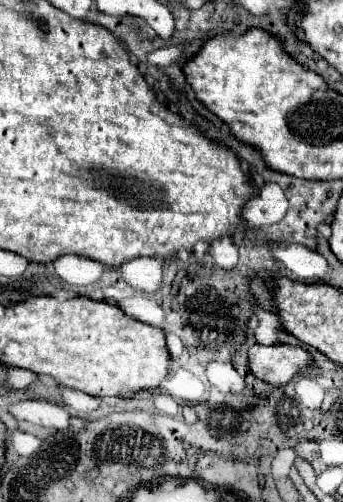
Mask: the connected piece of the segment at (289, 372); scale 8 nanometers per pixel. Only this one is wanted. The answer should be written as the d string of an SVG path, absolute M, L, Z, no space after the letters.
M255 345L249 349L249 367L259 379L283 387L303 369L313 367L313 357L303 347Z

